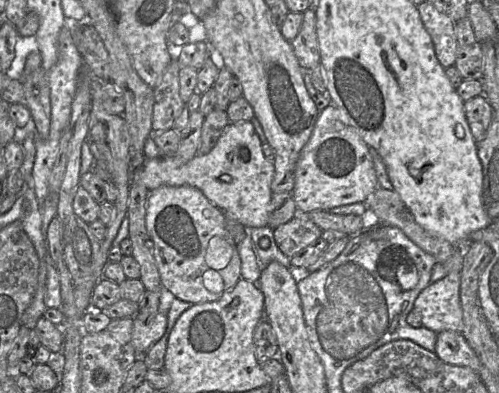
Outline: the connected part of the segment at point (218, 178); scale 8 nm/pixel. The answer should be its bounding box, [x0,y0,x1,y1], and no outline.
[131,121,274,228]

